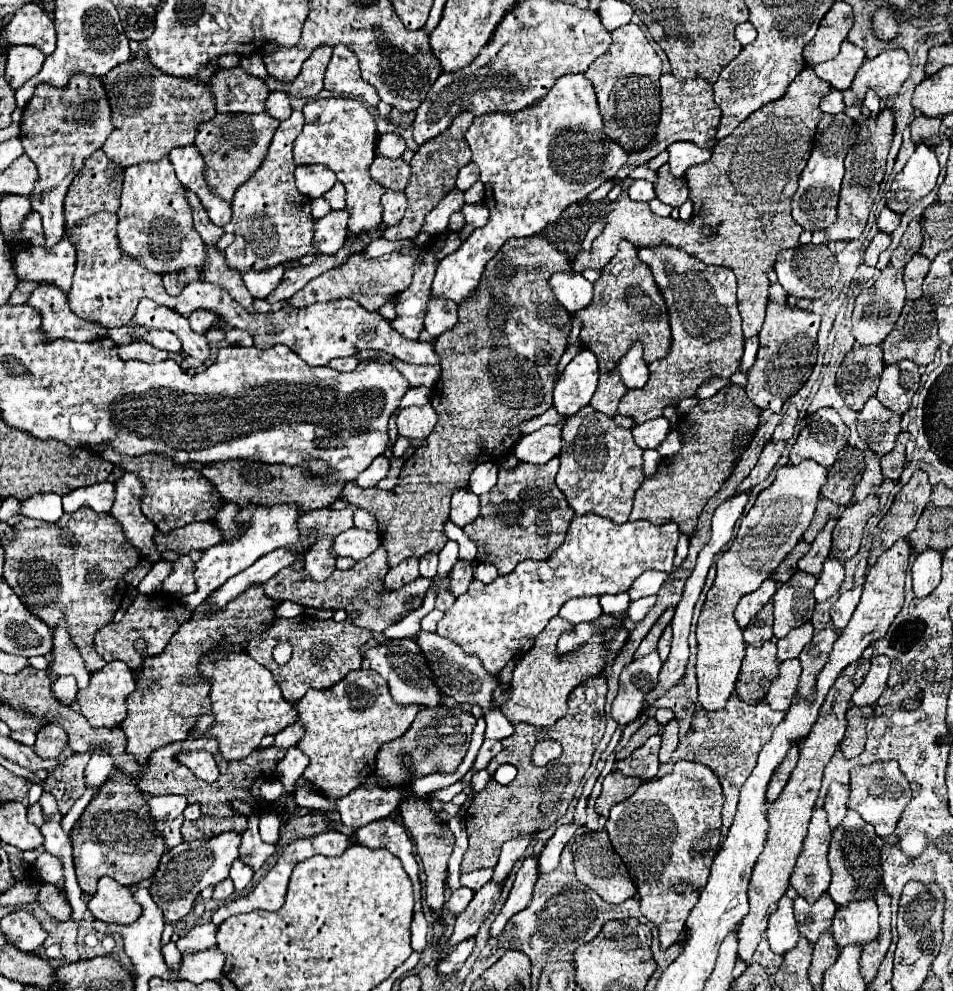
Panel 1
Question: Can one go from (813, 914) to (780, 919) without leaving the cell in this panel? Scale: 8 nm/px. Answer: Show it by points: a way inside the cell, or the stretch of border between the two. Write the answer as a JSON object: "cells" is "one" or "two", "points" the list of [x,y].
{"cells":"two","points":[[793,901],[793,914],[796,918],[797,926],[799,932],[801,933],[801,936]]}

